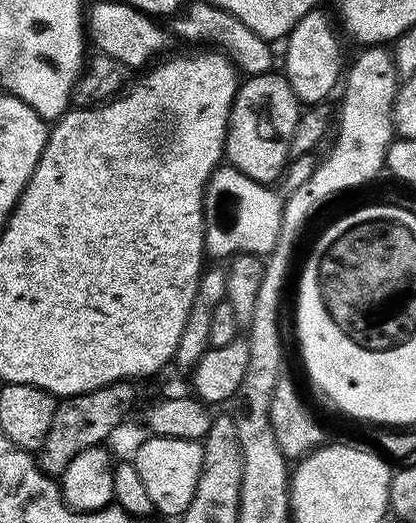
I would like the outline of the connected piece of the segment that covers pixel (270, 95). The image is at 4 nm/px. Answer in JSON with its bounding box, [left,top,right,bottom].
[225,72,300,186]

